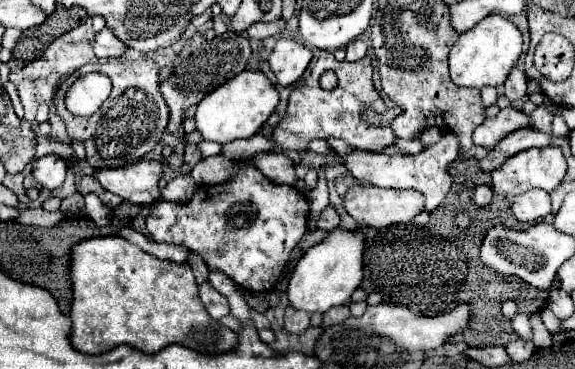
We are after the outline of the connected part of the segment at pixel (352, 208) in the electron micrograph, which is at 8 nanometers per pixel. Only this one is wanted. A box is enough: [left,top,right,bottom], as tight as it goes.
[343,185,425,227]

